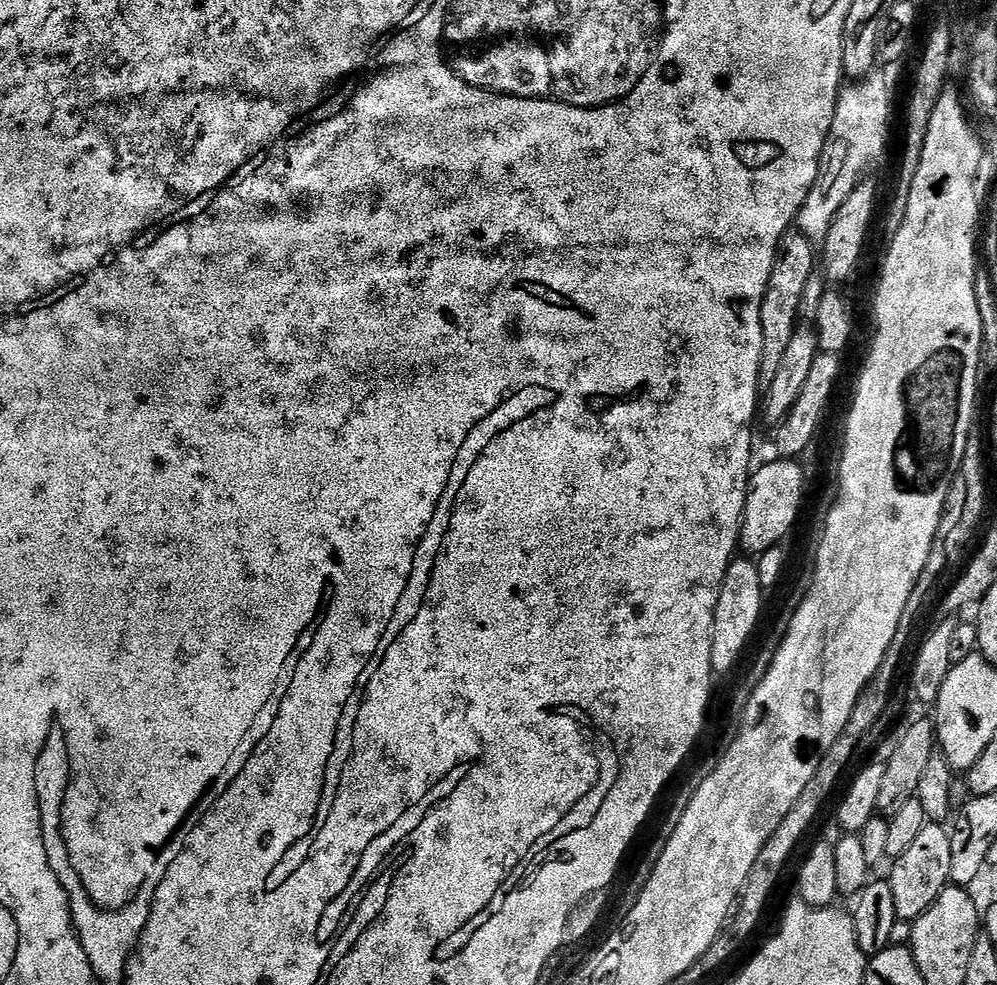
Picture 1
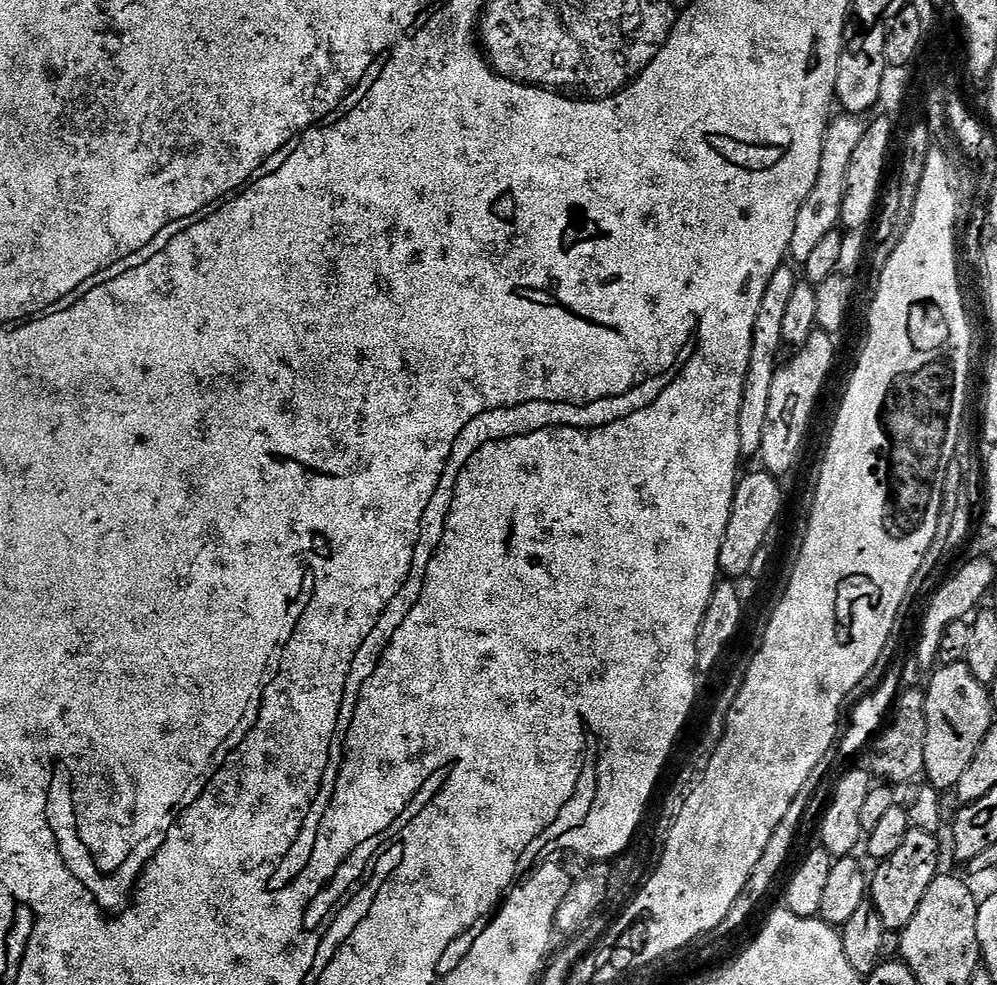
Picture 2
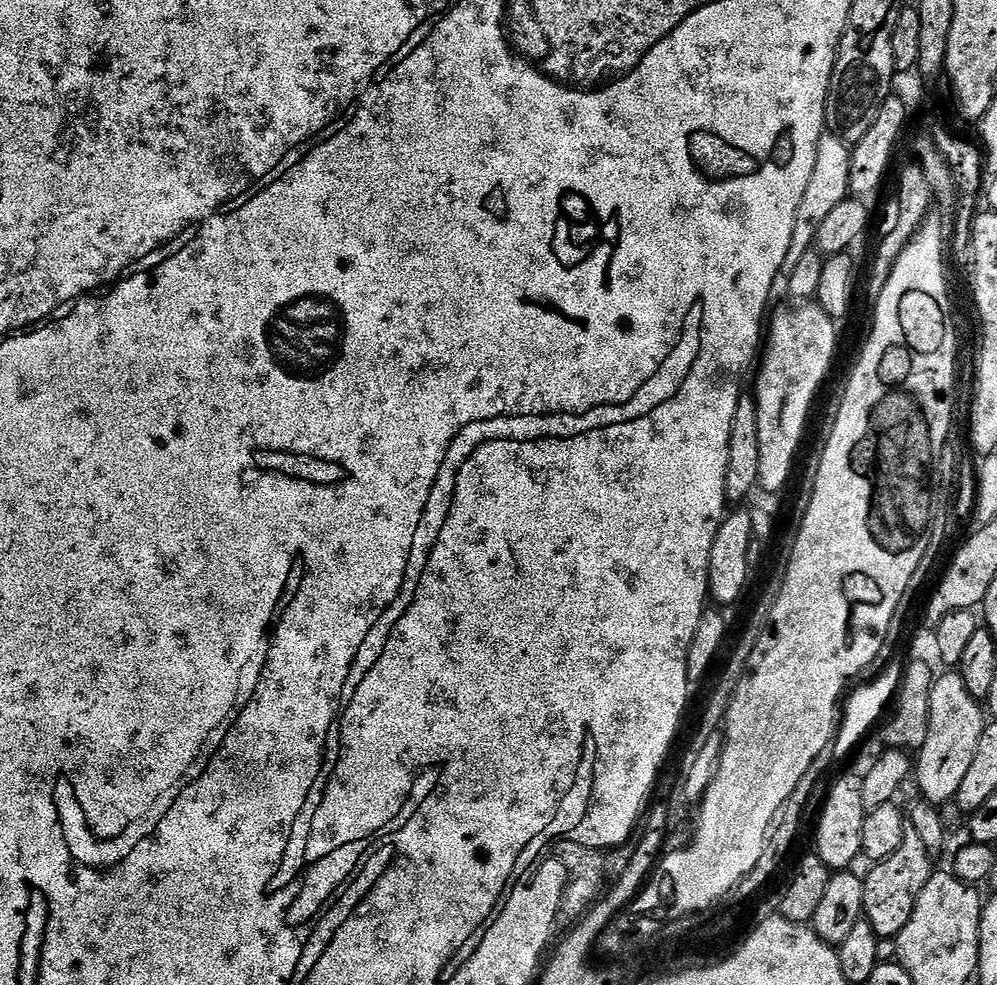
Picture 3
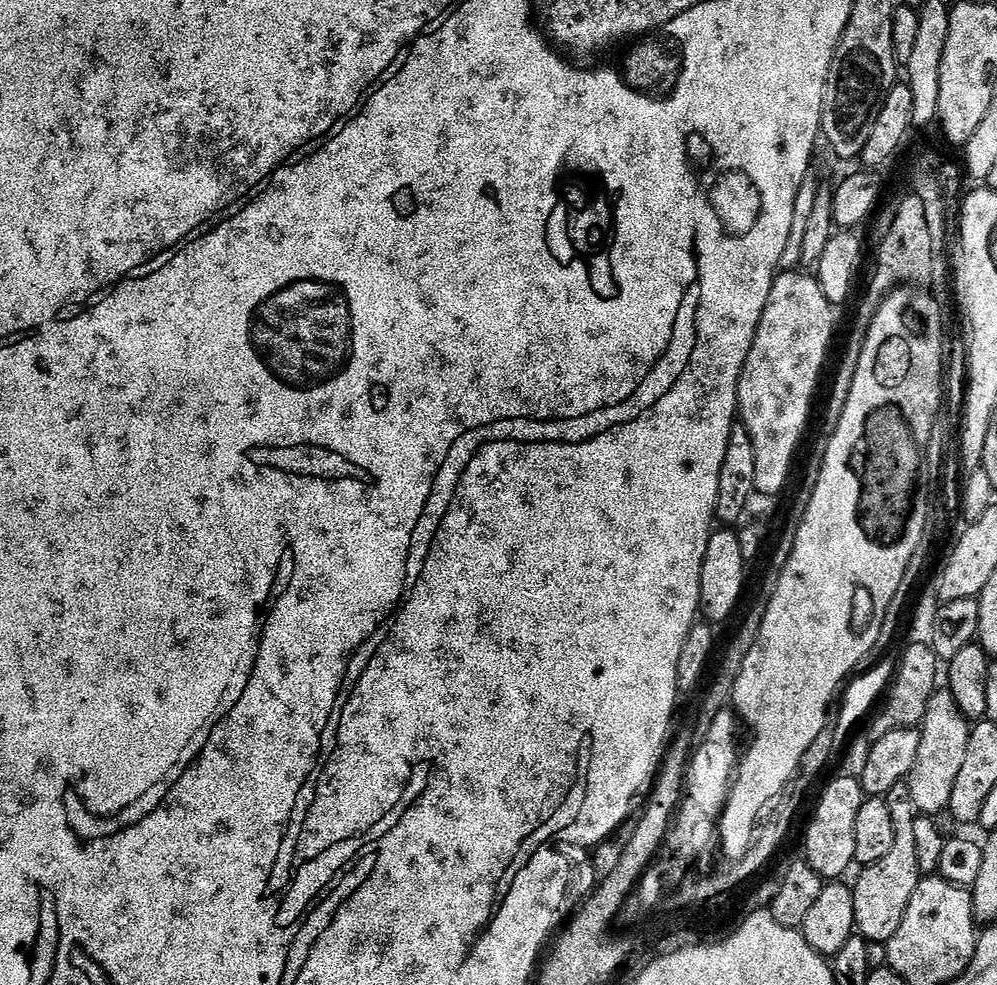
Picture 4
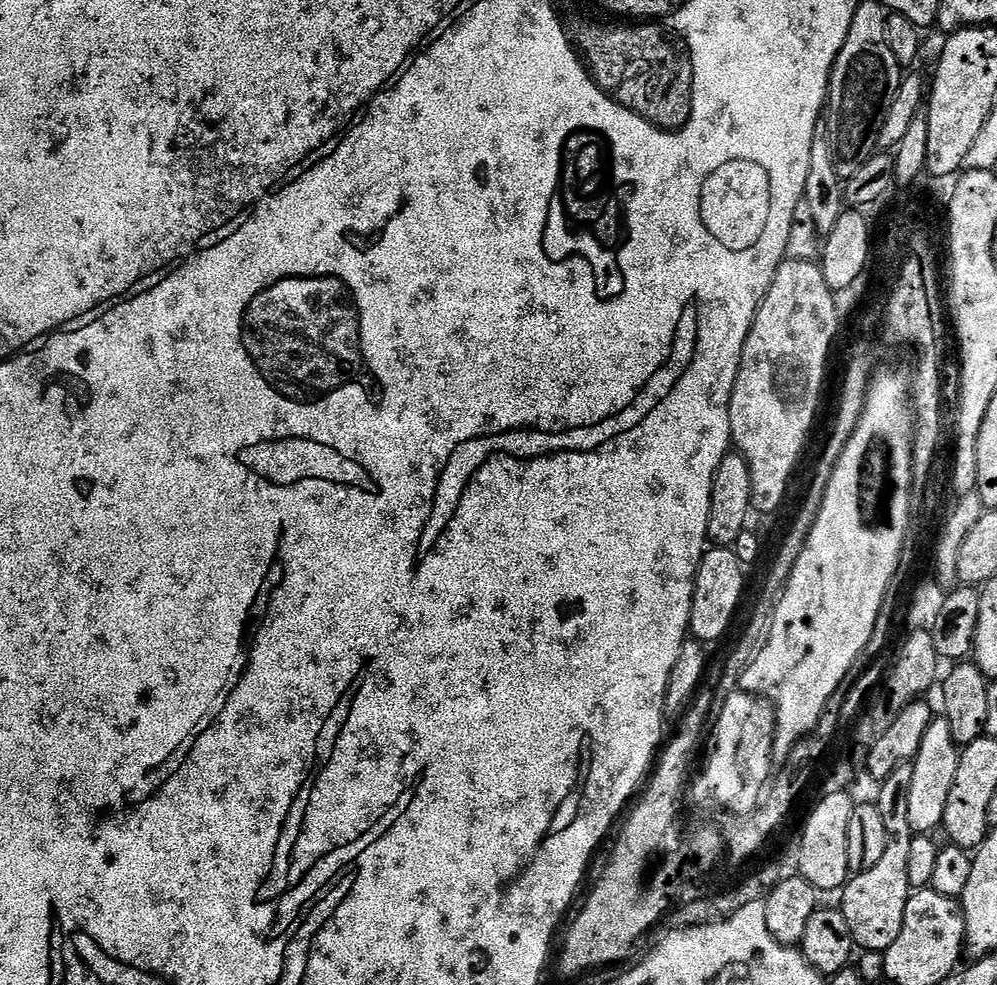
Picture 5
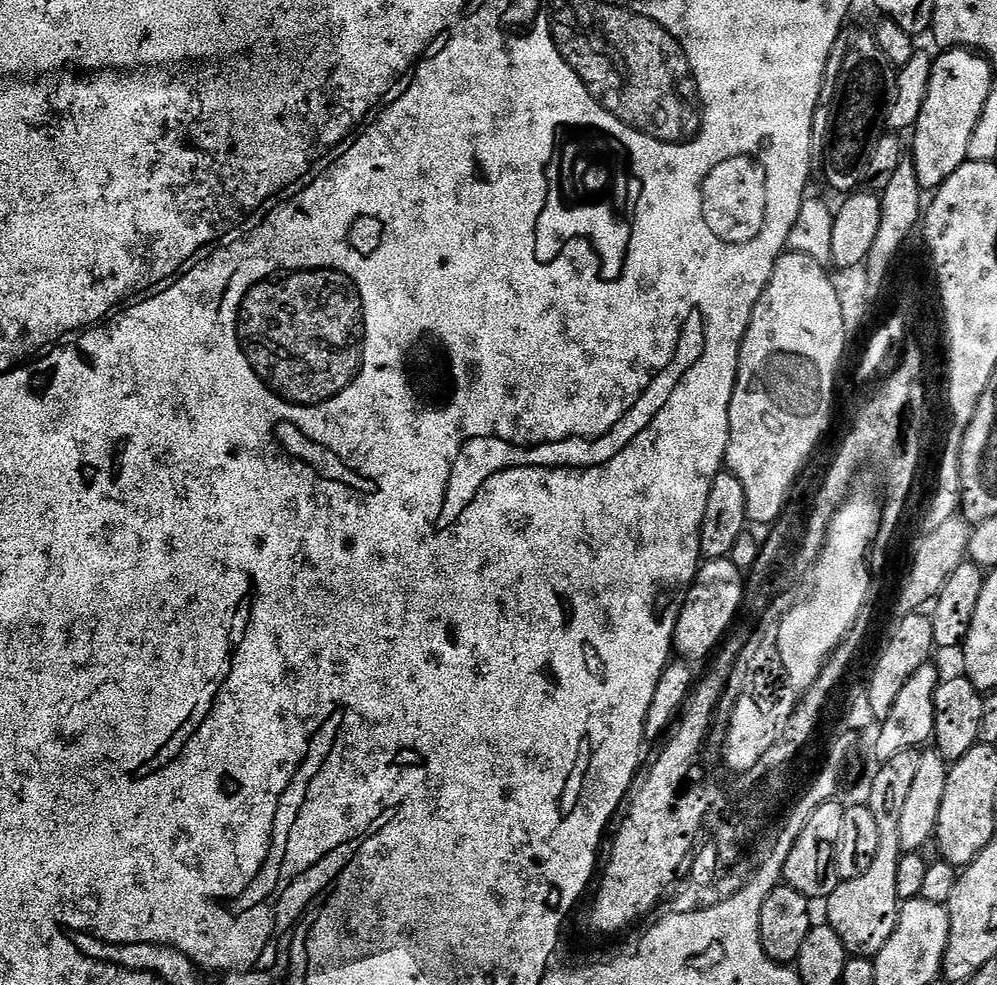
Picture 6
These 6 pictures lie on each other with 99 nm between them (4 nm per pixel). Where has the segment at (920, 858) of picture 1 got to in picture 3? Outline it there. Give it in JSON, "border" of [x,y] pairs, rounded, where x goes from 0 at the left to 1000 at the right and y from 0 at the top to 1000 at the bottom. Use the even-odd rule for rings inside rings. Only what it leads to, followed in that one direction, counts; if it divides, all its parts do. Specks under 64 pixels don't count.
{"border":[[[908,840],[905,859],[893,871],[876,876],[867,894],[867,929],[866,933],[877,940],[880,950],[897,952],[913,936],[913,928],[917,928],[917,920],[921,916],[921,908],[929,899],[929,895],[937,884],[937,871],[929,863],[925,851],[921,851],[921,843]]]}

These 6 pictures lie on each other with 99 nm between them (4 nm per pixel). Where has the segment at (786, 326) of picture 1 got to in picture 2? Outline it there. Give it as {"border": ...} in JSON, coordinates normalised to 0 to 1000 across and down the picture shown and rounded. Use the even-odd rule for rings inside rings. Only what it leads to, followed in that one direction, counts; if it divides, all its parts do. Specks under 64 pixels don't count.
{"border":[[[784,270],[772,282],[772,286],[768,290],[768,298],[764,298],[764,311],[760,315],[760,323],[756,327],[756,347],[754,348],[754,362],[752,363],[752,376],[748,380],[748,392],[746,393],[746,400],[744,402],[744,416],[742,417],[742,424],[740,426],[740,439],[742,441],[742,461],[743,464],[755,465],[761,464],[762,454],[766,448],[768,441],[768,432],[770,431],[770,421],[772,420],[772,394],[776,392],[776,380],[780,373],[780,364],[778,360],[781,359],[782,353],[787,352],[786,339],[784,335],[784,327],[788,320],[788,311],[792,308],[792,303],[796,299],[800,287],[798,281],[799,273],[797,271]]]}

